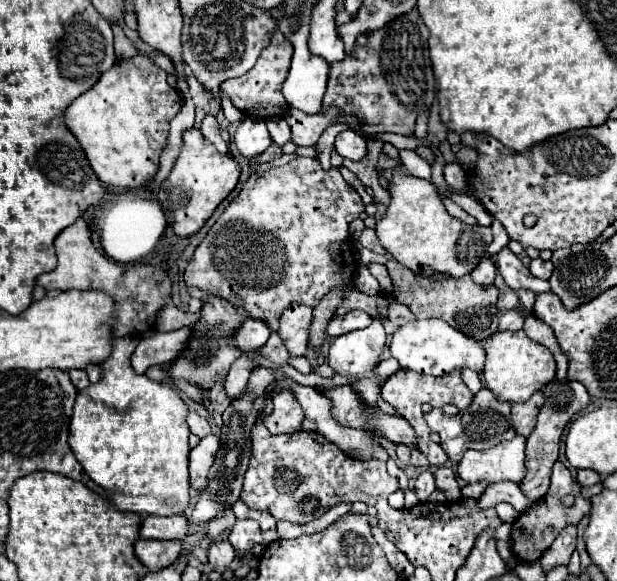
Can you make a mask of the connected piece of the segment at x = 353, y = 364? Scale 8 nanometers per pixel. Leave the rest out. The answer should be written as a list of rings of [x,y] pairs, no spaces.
[[[373,321],[365,329],[349,331],[345,335],[339,335],[339,337],[331,339],[331,345],[329,345],[329,365],[331,365],[331,369],[335,373],[339,373],[339,375],[359,377],[359,381],[351,383],[351,387],[355,387],[355,391],[359,395],[363,395],[363,399],[367,399],[365,403],[371,403],[371,405],[377,405],[377,397],[379,397],[377,379],[371,375],[371,369],[379,363],[379,357],[381,357],[381,353],[385,349],[385,343],[387,343],[387,337],[385,337],[383,325]]]

